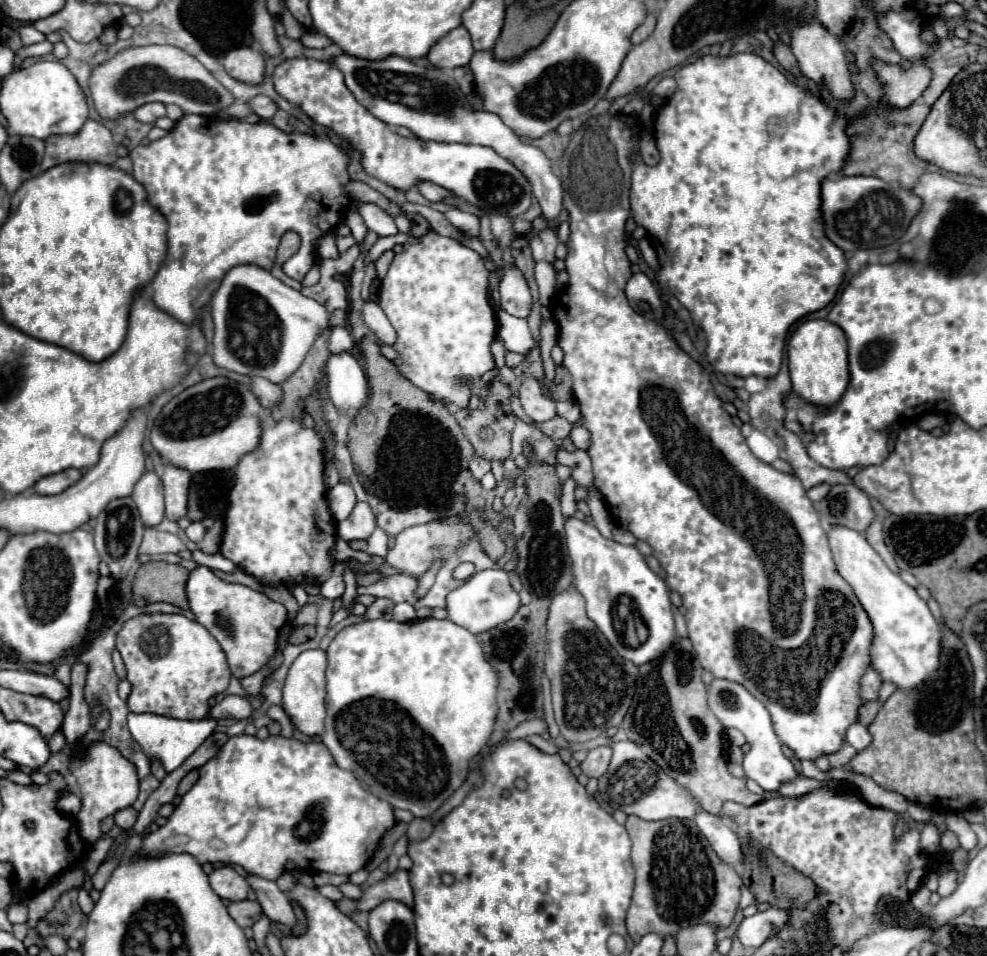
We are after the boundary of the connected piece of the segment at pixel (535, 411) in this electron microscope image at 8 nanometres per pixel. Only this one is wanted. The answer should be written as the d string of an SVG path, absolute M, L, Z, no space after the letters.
M520 377L518 381L520 403L530 419L548 421L556 417L556 403L542 395L542 387L532 377Z

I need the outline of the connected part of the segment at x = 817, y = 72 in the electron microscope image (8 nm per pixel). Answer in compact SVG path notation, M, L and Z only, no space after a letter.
M810 21L804 25L794 25L790 33L790 47L792 47L794 57L800 63L800 71L806 77L814 81L822 81L828 87L828 91L838 99L850 99L854 95L854 87L850 81L850 71L846 67L842 45L822 23Z

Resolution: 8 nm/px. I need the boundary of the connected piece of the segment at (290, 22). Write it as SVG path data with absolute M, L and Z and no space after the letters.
M288 11L282 13L282 23L284 23L284 29L286 29L286 37L288 39L300 39L306 33L306 29Z

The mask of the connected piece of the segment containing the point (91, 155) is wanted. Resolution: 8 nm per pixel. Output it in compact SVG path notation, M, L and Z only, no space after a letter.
M86 121L86 125L74 135L54 135L46 139L46 153L42 169L50 169L66 161L98 161L114 165L118 159L112 133L98 121Z

